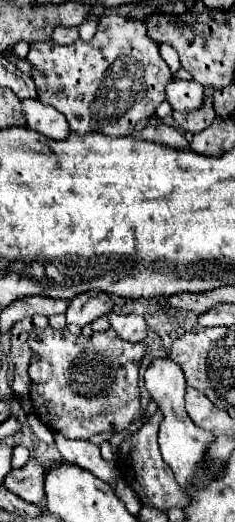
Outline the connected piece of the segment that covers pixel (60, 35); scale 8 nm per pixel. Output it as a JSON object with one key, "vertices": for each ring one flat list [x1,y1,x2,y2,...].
{"vertices":[[57,27,55,33,53,33,53,41,61,43,61,45,75,43,75,39,79,39,79,29,77,27]]}

